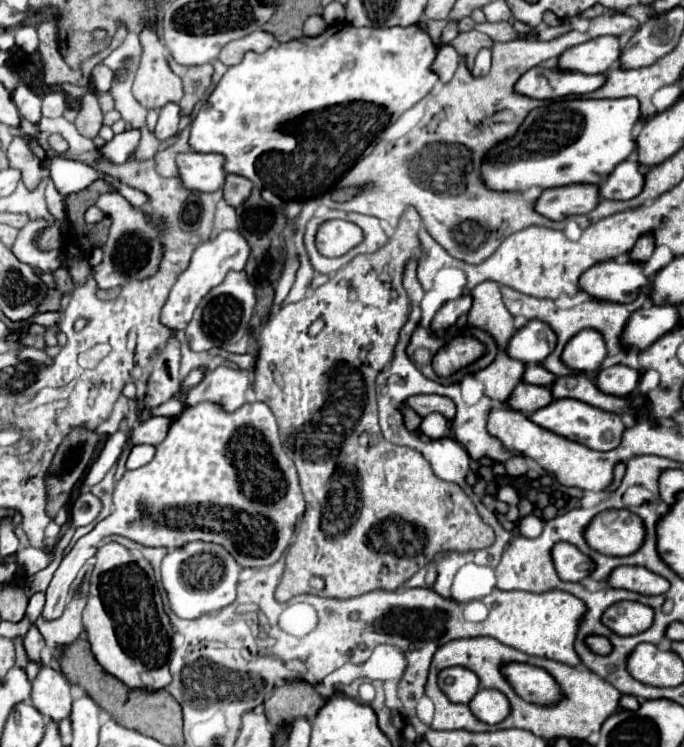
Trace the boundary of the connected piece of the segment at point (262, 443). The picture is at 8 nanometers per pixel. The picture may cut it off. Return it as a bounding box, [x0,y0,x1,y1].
[43,402,305,620]

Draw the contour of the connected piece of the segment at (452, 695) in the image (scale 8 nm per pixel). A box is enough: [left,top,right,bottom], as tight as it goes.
[437,666,479,704]

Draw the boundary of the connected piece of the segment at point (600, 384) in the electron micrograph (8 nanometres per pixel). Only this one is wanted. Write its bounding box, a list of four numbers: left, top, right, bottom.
[595,364,639,398]

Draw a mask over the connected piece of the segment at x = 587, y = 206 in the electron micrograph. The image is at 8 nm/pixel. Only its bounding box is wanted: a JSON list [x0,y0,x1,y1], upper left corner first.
[533,186,599,222]

